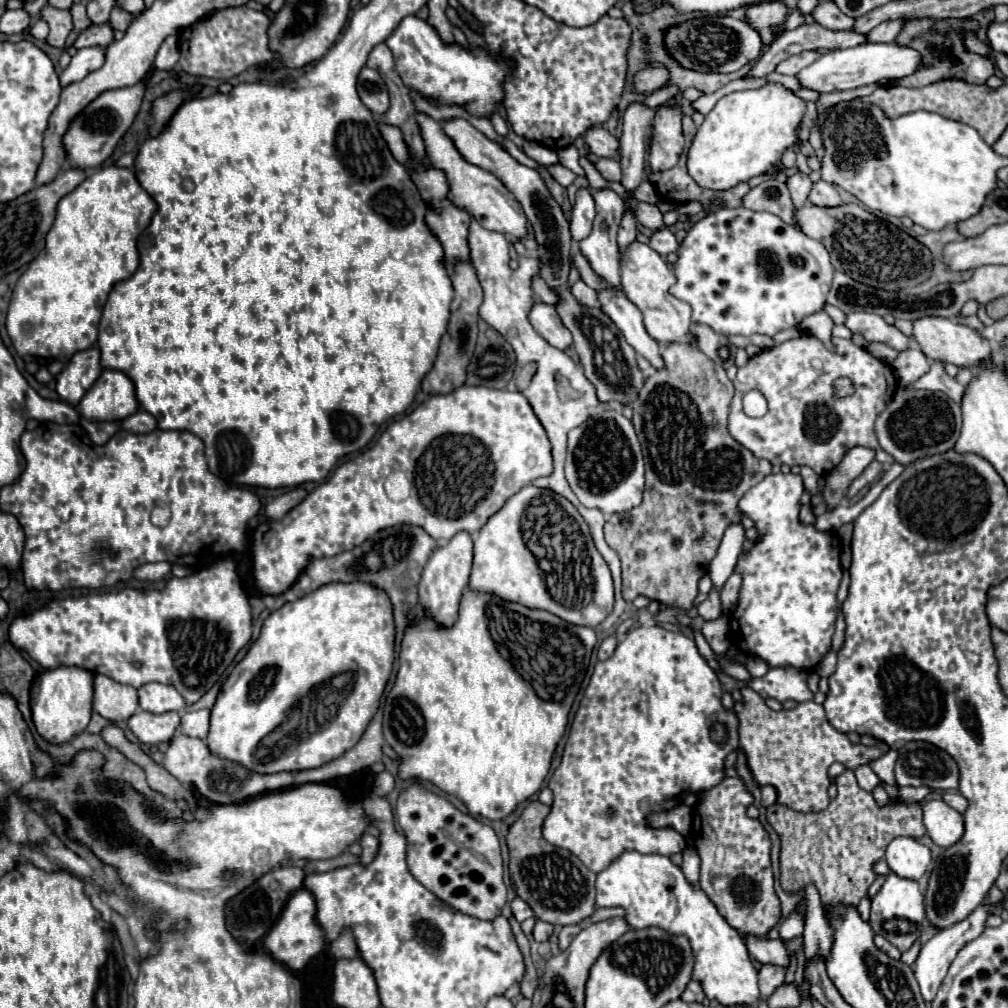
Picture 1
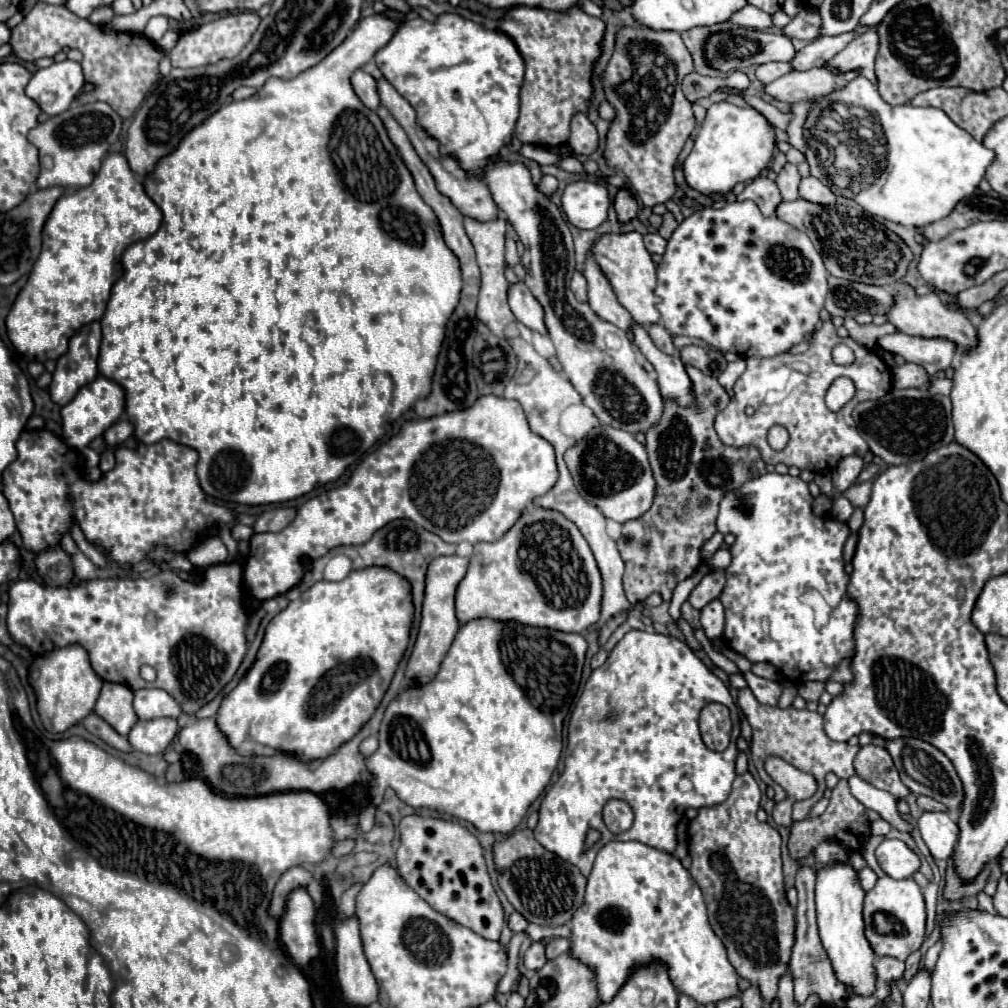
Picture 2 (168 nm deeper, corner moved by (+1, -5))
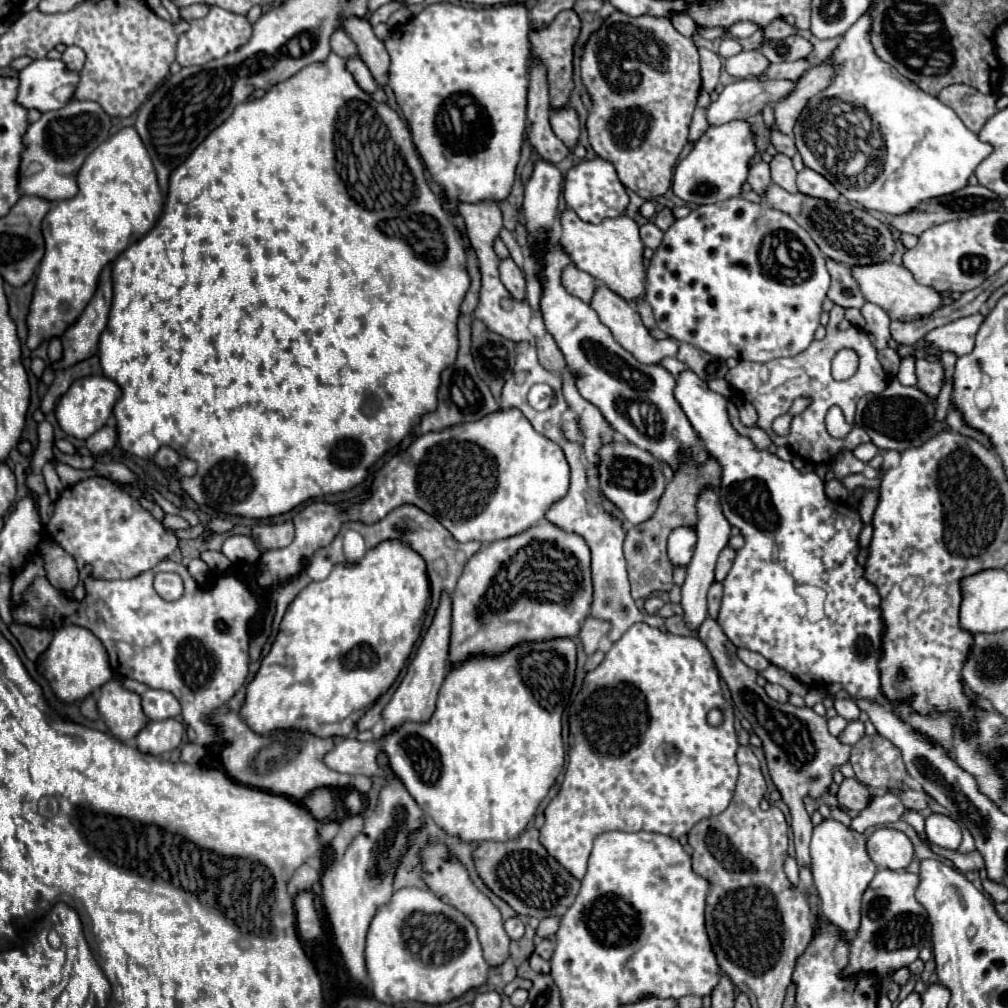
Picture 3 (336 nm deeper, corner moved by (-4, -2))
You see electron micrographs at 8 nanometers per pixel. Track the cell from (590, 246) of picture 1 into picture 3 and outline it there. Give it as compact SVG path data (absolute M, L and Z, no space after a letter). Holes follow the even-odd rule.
M598 285L592 301L590 301L590 307L598 313L600 321L610 327L612 335L616 337L616 341L626 349L630 351L640 363L660 363L660 359L664 357L676 357L676 351L678 351L678 341L676 339L664 339L664 341L658 341L658 339L652 339L652 335L648 335L648 329L644 327L644 323L640 323L640 313L634 309L634 305L630 305L628 301L624 301L620 295L616 295L614 291L610 291L608 287L604 285Z

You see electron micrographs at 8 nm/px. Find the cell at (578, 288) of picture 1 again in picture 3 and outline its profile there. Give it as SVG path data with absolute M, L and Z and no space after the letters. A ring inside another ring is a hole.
M570 263L562 273L562 281L564 281L564 287L574 297L582 299L584 303L590 303L590 299L596 291L596 279L592 279L592 275L588 275L586 271L580 271L574 263Z

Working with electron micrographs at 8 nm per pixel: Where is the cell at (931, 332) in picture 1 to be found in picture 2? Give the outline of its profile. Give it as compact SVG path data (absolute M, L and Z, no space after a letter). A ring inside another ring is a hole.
M895 282L893 284L893 304L885 312L885 318L889 324L893 324L897 330L911 334L911 336L923 336L923 338L951 338L961 350L969 350L977 342L977 330L967 320L965 314L947 310L947 306L941 302L941 298L931 292L925 296L919 296L915 288L907 282Z

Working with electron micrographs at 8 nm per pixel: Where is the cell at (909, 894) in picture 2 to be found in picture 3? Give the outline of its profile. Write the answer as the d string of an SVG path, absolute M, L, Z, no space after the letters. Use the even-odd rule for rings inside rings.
M880 869L876 873L862 897L862 921L858 937L850 949L848 967L844 967L840 977L856 975L860 971L890 973L894 969L906 967L918 957L920 949L930 943L932 933L926 909L914 897L918 883L918 875L908 873L906 869Z

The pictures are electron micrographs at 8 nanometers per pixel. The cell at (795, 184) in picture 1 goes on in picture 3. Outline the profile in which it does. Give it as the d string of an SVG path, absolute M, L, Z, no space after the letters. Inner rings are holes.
M778 153L774 155L772 163L770 163L770 169L772 169L772 183L780 185L782 189L786 189L788 193L796 193L796 175L798 171L794 169L792 165L792 159Z

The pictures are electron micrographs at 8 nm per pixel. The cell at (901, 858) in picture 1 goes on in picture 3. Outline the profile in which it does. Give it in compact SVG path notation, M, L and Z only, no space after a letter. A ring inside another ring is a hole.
M876 829L868 837L866 849L878 869L906 869L914 859L914 847L910 839L896 829Z

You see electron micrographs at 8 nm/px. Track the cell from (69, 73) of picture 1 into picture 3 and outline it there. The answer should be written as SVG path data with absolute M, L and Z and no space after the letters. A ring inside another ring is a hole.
M52 59L32 61L28 67L20 71L18 79L18 103L26 109L38 109L42 113L66 105L54 95L56 90L72 90L72 87L76 89L76 85L80 83L80 75L76 71L70 71L62 61Z

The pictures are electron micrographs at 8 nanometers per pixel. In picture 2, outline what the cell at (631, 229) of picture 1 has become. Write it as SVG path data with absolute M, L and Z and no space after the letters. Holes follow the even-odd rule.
M619 190L619 194L615 196L615 204L613 204L613 206L615 206L617 216L619 216L621 222L629 222L629 220L635 218L637 212L639 212L637 200L635 200L629 192L625 192L625 190Z

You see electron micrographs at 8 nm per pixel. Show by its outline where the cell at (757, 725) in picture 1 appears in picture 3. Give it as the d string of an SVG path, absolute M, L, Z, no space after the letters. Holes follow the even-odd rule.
M706 619L700 625L700 639L712 653L716 667L726 681L734 707L752 723L752 731L760 737L762 749L768 763L768 773L778 787L782 801L790 807L792 813L792 831L794 831L794 845L796 845L796 861L800 867L810 867L810 837L812 837L812 823L810 815L804 809L804 797L822 797L830 783L834 769L842 767L850 759L850 745L842 743L838 737L830 735L826 727L826 719L814 713L808 707L794 707L790 703L776 703L772 701L762 687L756 685L756 671L744 665L736 657L736 647L728 641L722 633L720 625L714 619Z

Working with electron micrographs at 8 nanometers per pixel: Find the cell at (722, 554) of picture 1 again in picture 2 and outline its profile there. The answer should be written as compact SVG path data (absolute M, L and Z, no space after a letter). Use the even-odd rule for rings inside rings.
M721 548L717 554L715 554L715 558L709 562L709 566L719 566L719 568L727 568L731 564L731 554L729 554L729 550L727 548Z

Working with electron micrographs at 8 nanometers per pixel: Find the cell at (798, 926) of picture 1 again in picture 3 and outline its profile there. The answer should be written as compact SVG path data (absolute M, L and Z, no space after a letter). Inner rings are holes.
M788 857L788 859L786 859L786 865L784 865L784 871L786 871L786 875L788 875L790 883L792 883L794 887L798 887L800 879L798 879L798 865L796 865L796 859L794 859L794 857Z

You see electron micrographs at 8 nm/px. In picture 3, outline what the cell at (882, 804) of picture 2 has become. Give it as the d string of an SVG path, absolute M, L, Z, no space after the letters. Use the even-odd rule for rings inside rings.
M924 839L924 845L926 845L930 851L934 851L936 855L940 855L940 857L948 859L948 861L950 861L956 869L960 869L962 873L984 869L984 857L980 855L980 851L972 851L972 853L962 855L960 851L948 851L948 849L942 849L942 847L934 845L934 843L932 843L932 841L928 841L928 839Z

